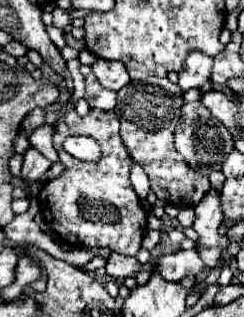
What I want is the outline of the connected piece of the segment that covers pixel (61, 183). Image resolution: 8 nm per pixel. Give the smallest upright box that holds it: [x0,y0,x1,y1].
[39,108,147,256]

